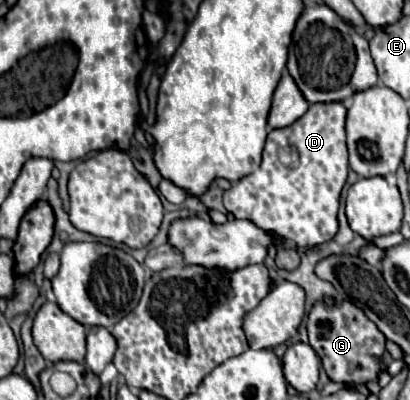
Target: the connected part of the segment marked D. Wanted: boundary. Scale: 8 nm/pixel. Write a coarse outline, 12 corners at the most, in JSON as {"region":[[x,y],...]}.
{"region":[[345,106],[271,130],[223,206],[297,246],[337,234]]}

